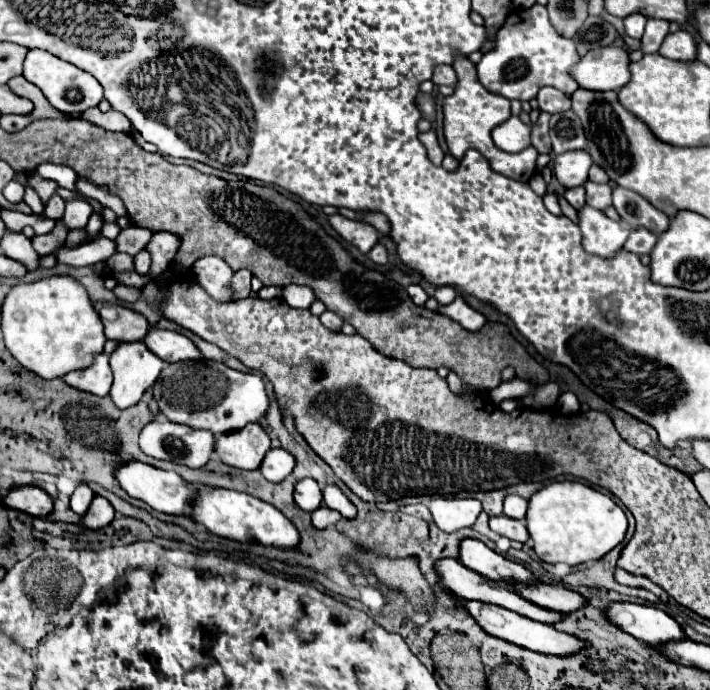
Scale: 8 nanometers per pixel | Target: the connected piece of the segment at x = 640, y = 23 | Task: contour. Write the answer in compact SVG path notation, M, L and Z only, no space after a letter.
M634 13L624 19L624 33L632 39L640 39L644 33L644 25L646 25L646 17Z

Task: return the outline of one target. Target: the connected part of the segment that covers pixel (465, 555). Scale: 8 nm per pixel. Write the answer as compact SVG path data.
M464 539L460 543L458 561L466 565L468 569L480 573L486 579L492 581L526 581L532 583L530 571L526 571L522 565L502 557L500 553L492 551L478 539Z

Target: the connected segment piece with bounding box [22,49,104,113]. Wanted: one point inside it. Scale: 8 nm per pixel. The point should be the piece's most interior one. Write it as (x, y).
(71, 90)

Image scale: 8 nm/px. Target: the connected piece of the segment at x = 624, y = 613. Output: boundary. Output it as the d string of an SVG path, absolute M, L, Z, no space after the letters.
M610 603L608 607L604 607L604 615L624 633L650 645L686 639L680 625L670 615L652 605Z

